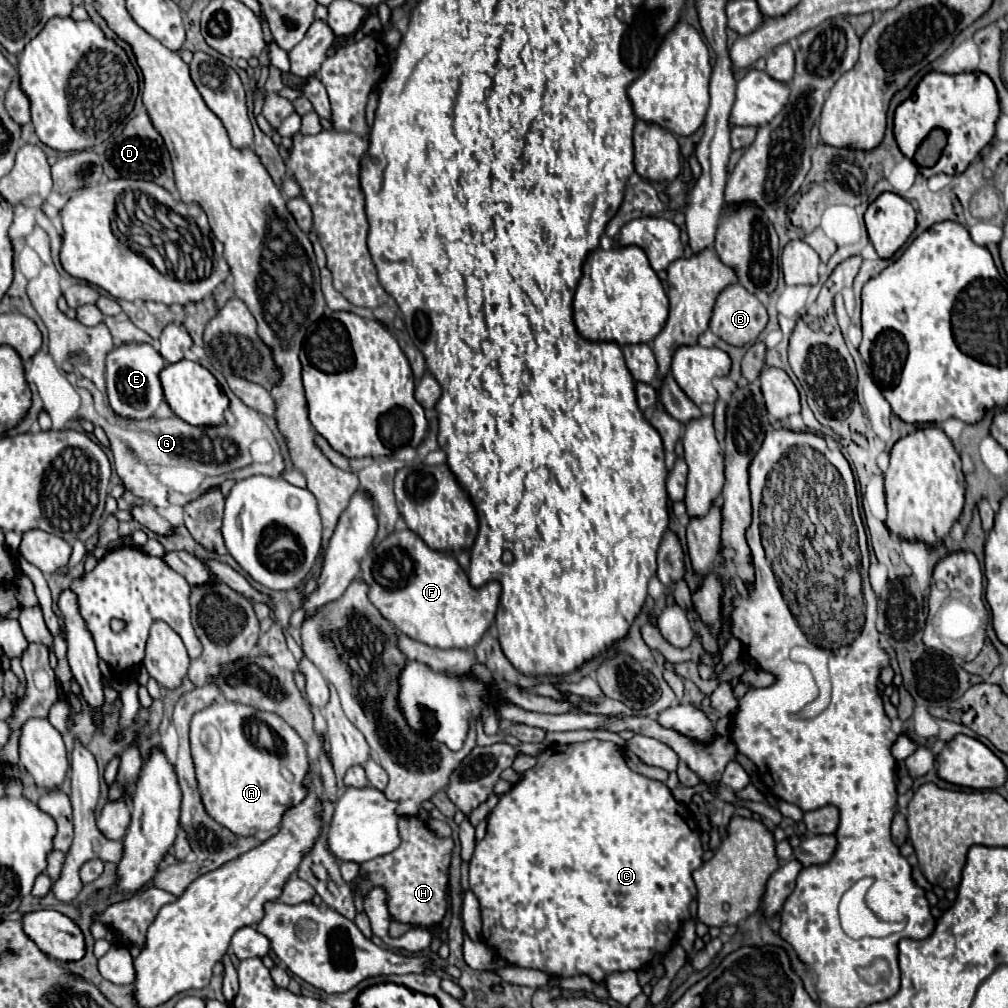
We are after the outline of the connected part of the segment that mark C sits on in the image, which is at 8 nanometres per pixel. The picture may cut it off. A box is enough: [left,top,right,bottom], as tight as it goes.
[469,740,703,986]

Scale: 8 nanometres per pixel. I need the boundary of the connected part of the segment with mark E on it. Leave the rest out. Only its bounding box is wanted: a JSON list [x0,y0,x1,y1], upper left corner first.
[107,344,169,420]

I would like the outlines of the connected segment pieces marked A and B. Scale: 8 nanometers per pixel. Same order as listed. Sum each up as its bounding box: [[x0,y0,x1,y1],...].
[[191,700,311,836],[709,284,767,346]]

